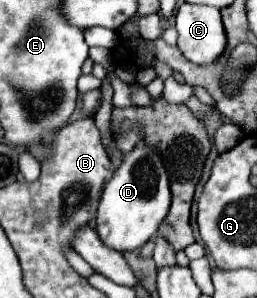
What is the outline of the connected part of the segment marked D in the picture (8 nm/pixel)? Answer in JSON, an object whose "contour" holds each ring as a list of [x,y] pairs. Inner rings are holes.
{"contour":[[[146,142],[136,144],[134,150],[122,158],[102,192],[96,216],[96,232],[100,240],[118,252],[140,248],[146,240],[156,236],[160,222],[168,214],[170,196],[168,172],[160,152],[156,152],[156,146],[148,146]]]}

